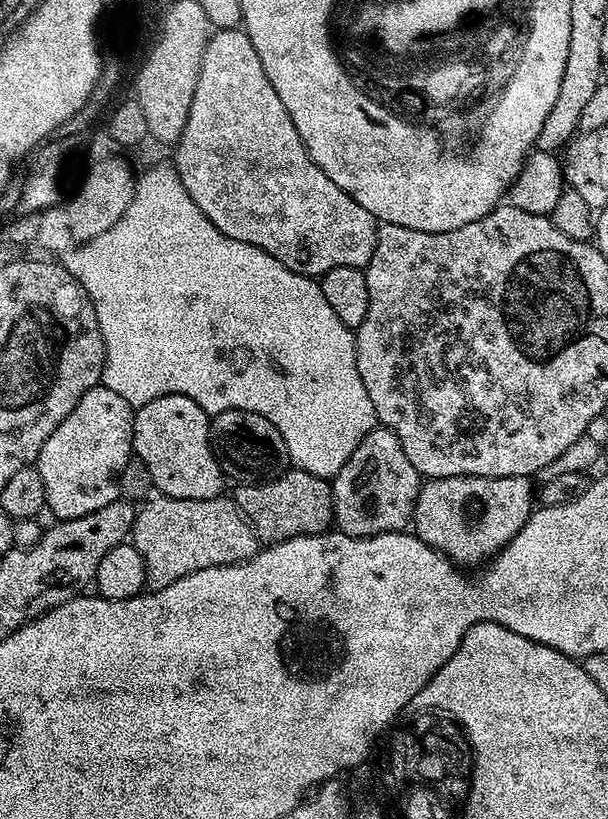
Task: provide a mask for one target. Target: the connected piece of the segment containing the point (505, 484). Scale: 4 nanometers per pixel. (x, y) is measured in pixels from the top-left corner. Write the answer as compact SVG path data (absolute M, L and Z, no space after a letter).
M455 476L454 478L438 478L437 480L425 479L420 485L420 493L416 499L416 509L412 512L412 524L414 525L415 535L419 536L422 542L431 544L433 548L444 553L457 566L480 563L480 565L483 565L485 562L491 561L492 557L497 556L514 538L514 534L518 534L518 530L522 530L522 526L526 526L526 522L531 518L534 511L534 484L532 488L532 483L533 481L526 476L503 476L502 478L490 478L489 476Z

